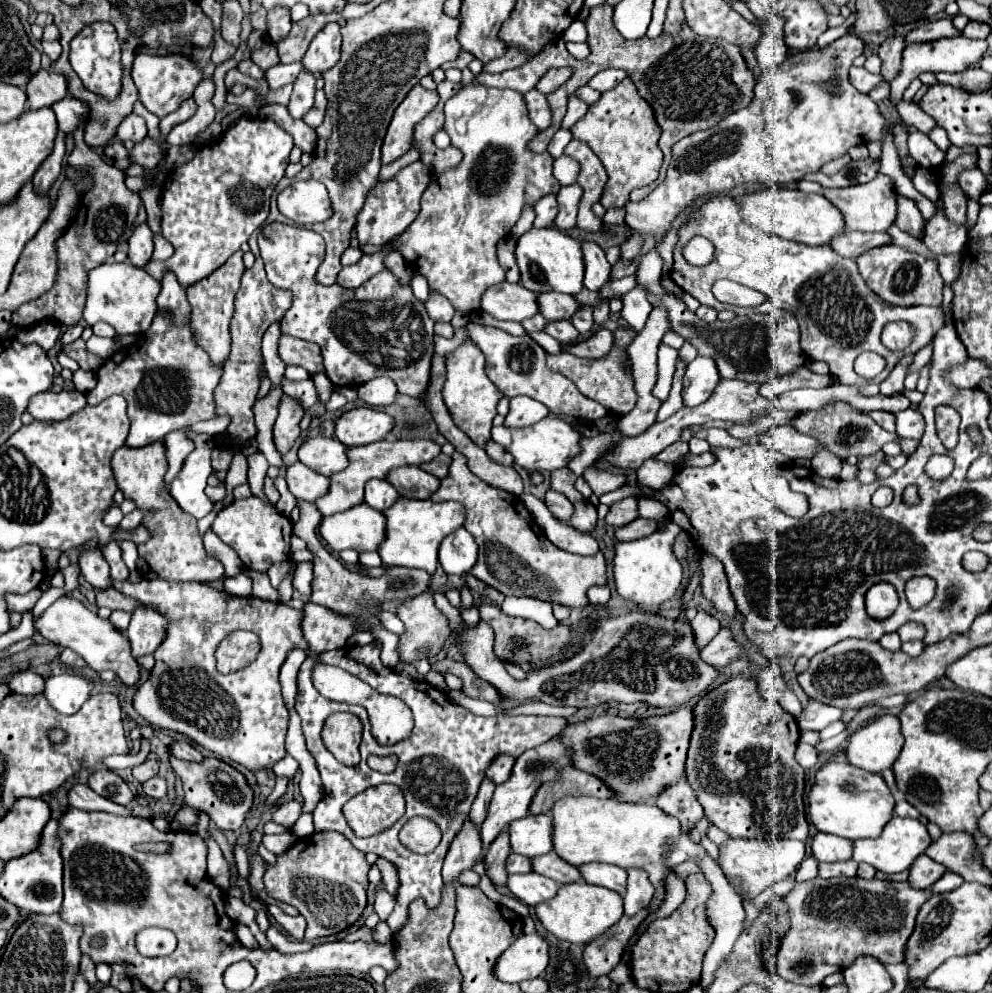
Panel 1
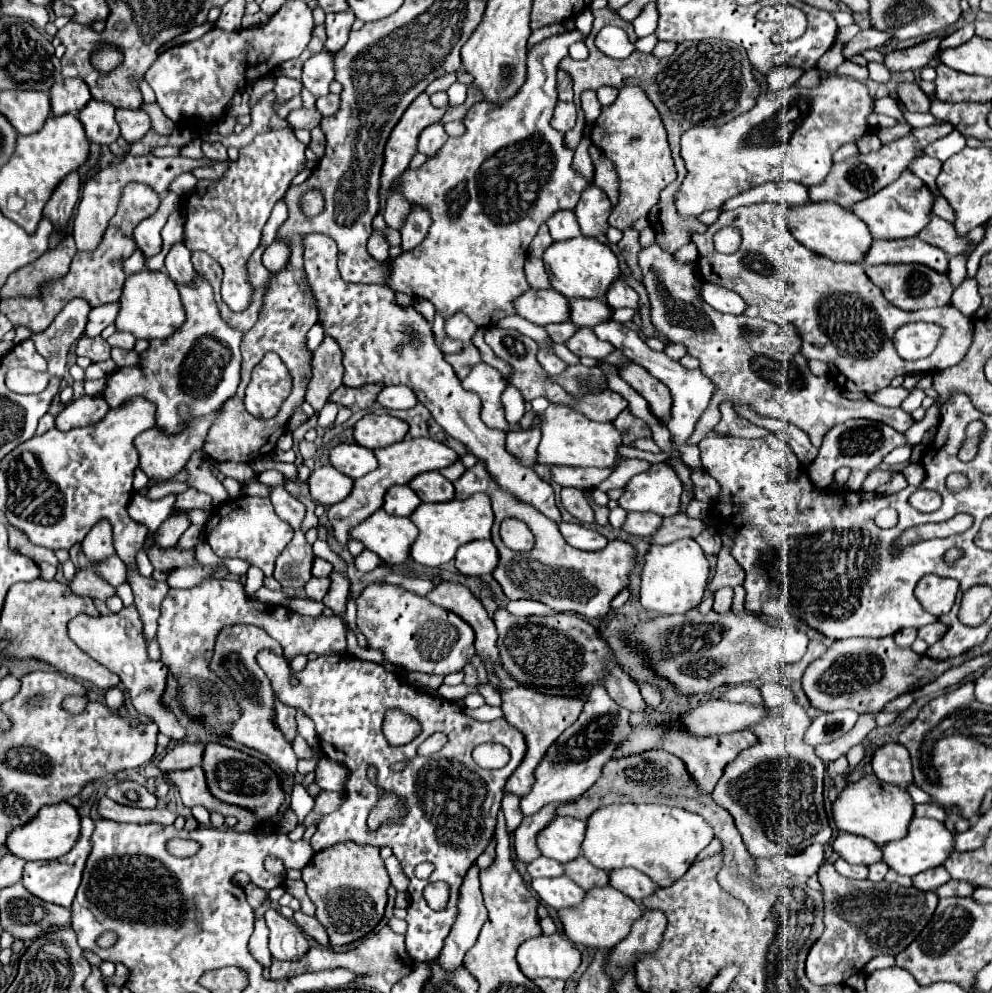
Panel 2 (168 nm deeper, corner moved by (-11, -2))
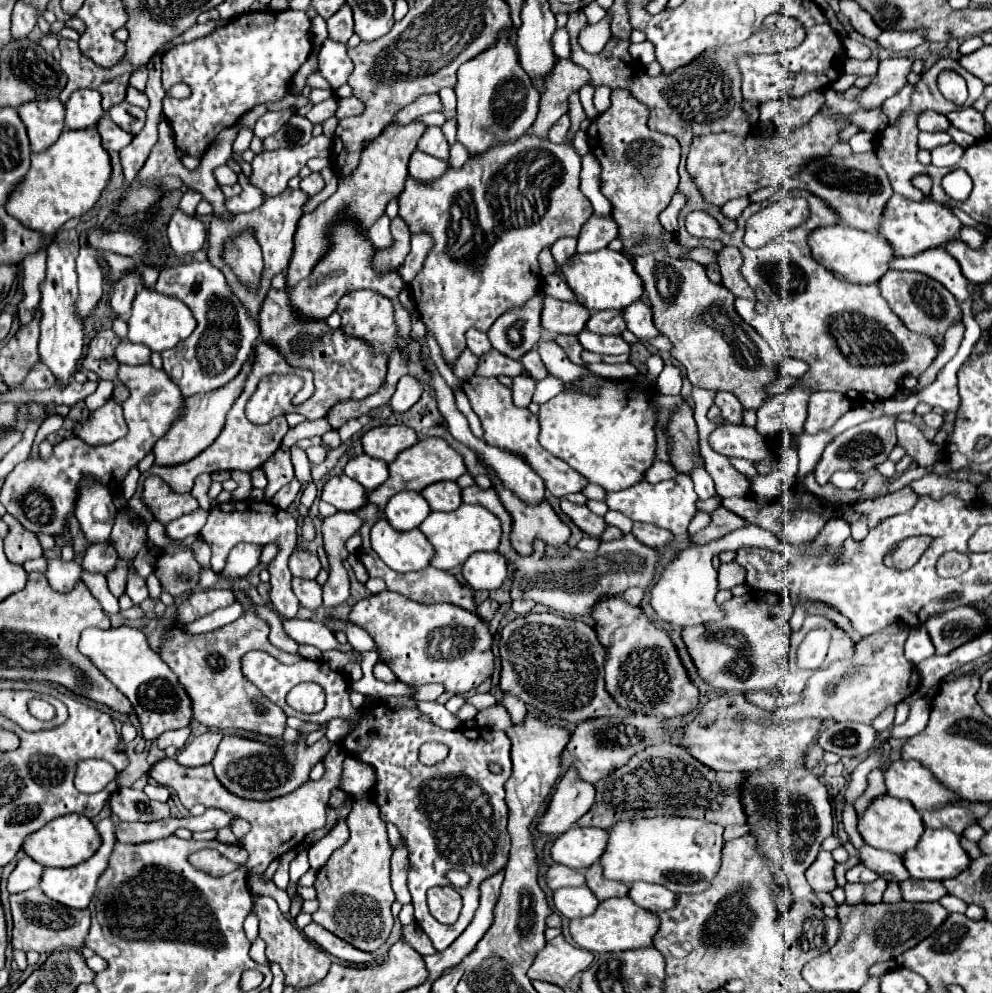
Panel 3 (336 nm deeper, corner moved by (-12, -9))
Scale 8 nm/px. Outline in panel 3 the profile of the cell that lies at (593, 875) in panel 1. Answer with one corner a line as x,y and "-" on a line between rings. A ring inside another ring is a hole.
634,882
628,890
628,896
642,908
650,912
670,910
676,904
676,894
664,886
650,884
650,882

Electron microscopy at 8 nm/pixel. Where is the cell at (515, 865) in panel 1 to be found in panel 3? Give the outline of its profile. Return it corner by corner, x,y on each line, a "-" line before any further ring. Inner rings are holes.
552,864
546,870
544,880
552,890
556,890
556,888
562,888
562,886
582,886
584,884
584,874
580,870
566,868
562,864

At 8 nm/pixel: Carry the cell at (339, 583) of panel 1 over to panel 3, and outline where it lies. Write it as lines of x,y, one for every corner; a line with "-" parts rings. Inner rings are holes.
293,577
292,590
302,606
306,606
310,610
316,610
322,606
322,586
316,580
302,580

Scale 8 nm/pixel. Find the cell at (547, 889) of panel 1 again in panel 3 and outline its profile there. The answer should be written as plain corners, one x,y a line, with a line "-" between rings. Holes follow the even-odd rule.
586,886
554,890
552,900
554,900
556,912
562,914
562,916
566,916
566,918
582,918
582,916
588,916
598,906
598,898

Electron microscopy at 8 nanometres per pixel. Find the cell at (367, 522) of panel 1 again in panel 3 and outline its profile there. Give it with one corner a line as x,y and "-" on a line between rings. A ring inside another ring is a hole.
378,520
378,524
372,526
370,540
374,552
384,560
386,566
396,572
422,570
434,556
432,544
418,528
400,532
394,530
388,520

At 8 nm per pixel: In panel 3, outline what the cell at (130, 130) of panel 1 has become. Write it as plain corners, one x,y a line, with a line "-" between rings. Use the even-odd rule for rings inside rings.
120,102
116,106
110,108
108,116
122,128
126,130
128,134
140,134
142,126
144,126
144,120
146,120
146,112
140,110
138,106
132,106
128,102

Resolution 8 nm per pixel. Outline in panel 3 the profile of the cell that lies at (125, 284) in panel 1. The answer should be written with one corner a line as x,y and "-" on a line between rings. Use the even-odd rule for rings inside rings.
142,288
132,302
132,316
128,318
128,340
146,344
150,350
162,352
174,348
180,340
186,340
196,328
196,320
190,308
174,296
160,296
154,288

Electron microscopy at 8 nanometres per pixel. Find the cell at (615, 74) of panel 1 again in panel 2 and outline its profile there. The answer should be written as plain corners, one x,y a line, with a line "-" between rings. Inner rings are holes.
584,91
581,93
580,99
586,122
594,123
597,117
599,117
602,107
597,97
595,97
595,91

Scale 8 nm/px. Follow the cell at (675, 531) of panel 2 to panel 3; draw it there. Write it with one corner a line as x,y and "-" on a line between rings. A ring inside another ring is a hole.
720,506
718,510
712,512
712,520
710,520
708,528
692,534
692,536
690,536
690,542
692,542
692,544
708,544
708,542
712,542
712,540
716,540
716,538
722,538
722,536
726,536
728,532
744,526
744,524
746,524
744,518
740,518
740,516
736,516
734,512
730,512
730,510
726,510
724,506

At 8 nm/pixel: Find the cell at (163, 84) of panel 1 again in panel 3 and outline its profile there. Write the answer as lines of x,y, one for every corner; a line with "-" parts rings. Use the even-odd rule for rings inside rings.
302,10
248,12
232,18
228,24
216,28
216,32
204,38
198,38
190,44
174,46
162,58
162,86
164,90
170,90
174,84
184,82
192,90
192,94
184,100
172,96
164,98
164,118
170,122
170,128
174,130
176,146
182,152
198,158
208,150
208,146
224,128
234,126
236,120
242,118
248,110
252,110
258,104
278,102
280,98
284,98
290,78
298,72
298,68
308,60
312,52
310,26
310,18

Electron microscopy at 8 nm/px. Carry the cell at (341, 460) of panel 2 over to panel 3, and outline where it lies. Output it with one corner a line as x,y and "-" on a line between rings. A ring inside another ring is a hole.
360,454
360,456
354,456
348,460
348,464
344,466
344,474
350,476
352,480
360,482
370,492
372,488
378,488
388,478
388,466
386,466
386,462
382,462
378,458

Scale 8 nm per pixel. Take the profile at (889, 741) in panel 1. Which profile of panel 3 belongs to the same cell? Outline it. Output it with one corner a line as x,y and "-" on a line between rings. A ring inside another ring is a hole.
894,760
884,770
886,792
894,798
908,800
916,810
936,810
948,800
956,800
956,794
942,788
930,770
916,760

